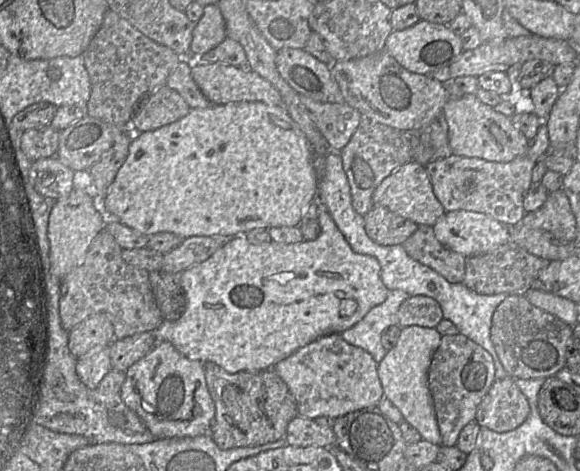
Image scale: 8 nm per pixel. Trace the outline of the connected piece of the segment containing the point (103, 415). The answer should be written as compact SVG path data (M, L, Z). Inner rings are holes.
M19 148L16 149L16 152L20 167L22 167L21 169L26 176L24 181L41 250L49 298L48 352L40 389L41 399L34 422L57 433L84 436L92 444L145 444L152 442L157 438L150 432L140 417L123 402L120 393L104 394L98 388L89 389L81 382L76 373L76 358L70 352L68 345L69 332L61 324L59 312L60 287L58 287L57 276L52 276L50 271L48 225L50 213L56 200L45 197L40 193L38 193L39 197L35 194L33 184L30 182L30 169L33 162L29 158L24 158Z

